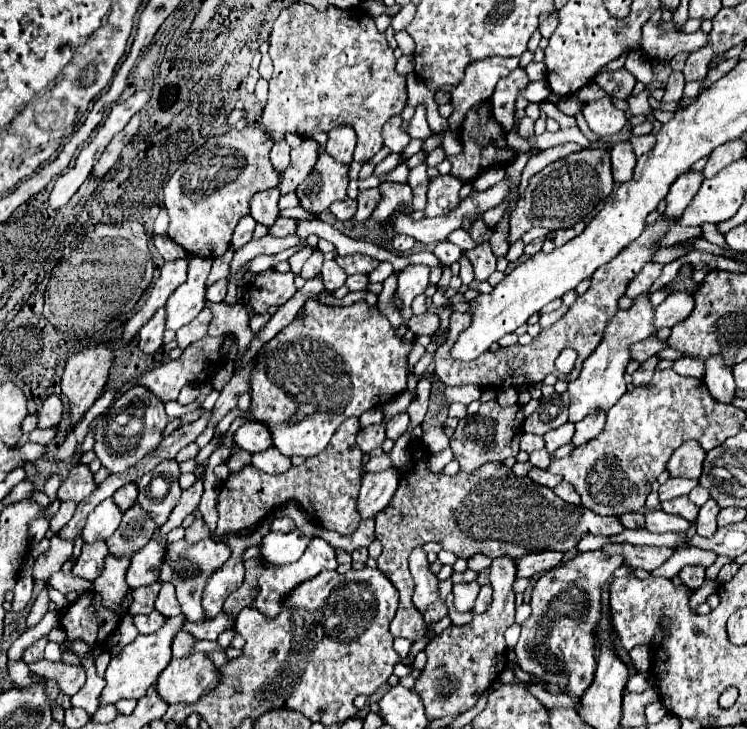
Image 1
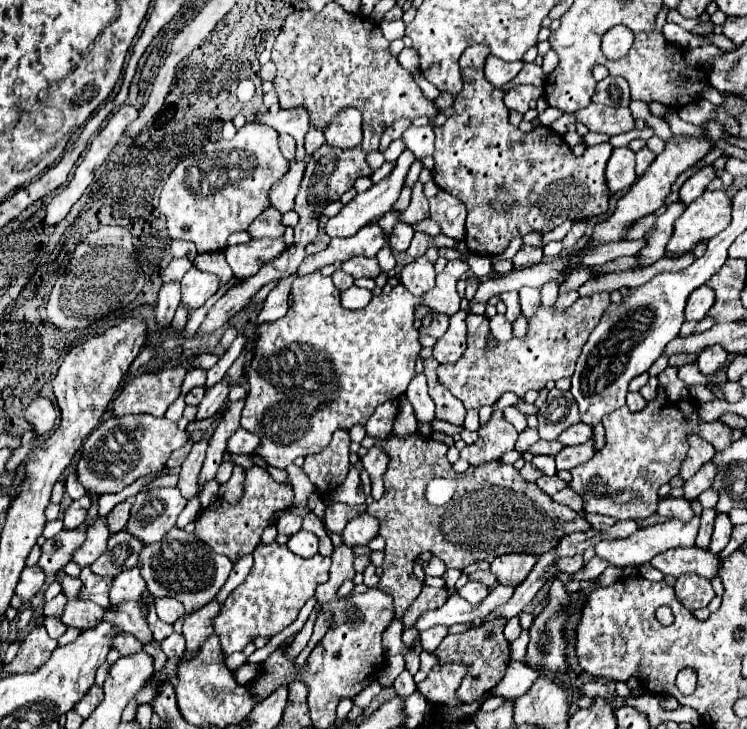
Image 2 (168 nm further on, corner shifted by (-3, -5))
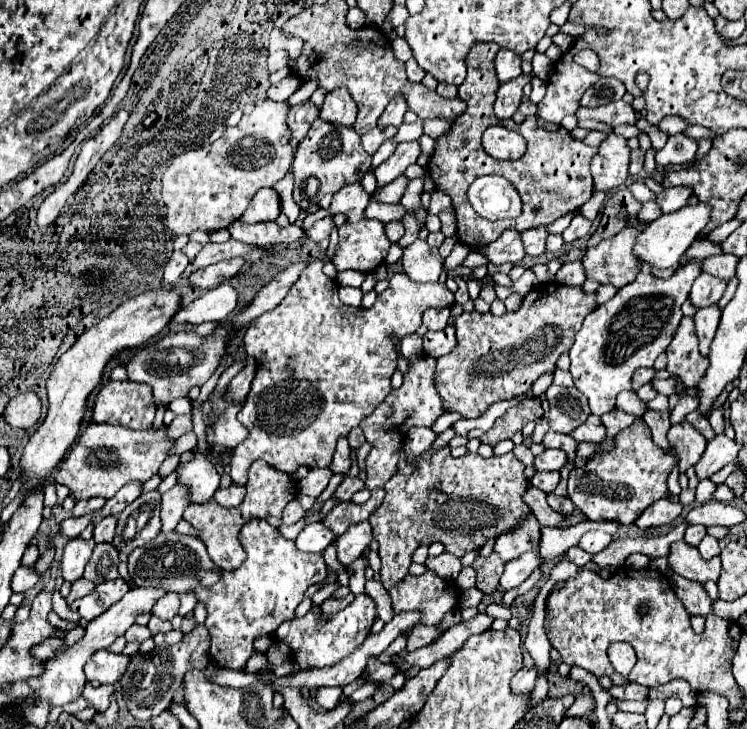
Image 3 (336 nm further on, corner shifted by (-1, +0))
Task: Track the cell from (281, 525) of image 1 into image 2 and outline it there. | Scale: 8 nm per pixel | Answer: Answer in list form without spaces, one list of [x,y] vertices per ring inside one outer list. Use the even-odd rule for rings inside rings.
[[[284,514],[284,516],[278,520],[276,528],[278,528],[280,534],[292,536],[292,534],[296,534],[296,532],[302,528],[302,518],[296,516],[296,514]]]

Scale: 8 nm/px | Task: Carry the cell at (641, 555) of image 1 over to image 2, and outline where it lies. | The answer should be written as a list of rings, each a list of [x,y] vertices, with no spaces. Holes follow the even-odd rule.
[[[696,546],[666,550],[662,554],[656,554],[650,560],[650,564],[654,568],[658,568],[662,574],[668,574],[674,578],[678,578],[686,572],[694,572],[694,574],[700,574],[700,576],[712,580],[720,568],[720,560],[716,554],[702,550],[702,548],[698,550]]]

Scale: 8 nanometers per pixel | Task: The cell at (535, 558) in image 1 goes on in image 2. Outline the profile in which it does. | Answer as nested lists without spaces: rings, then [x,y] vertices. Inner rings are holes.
[[[582,556],[560,558],[560,560],[556,560],[556,568],[558,568],[560,572],[568,572],[568,574],[572,574],[572,572],[578,572],[578,570],[582,568]]]

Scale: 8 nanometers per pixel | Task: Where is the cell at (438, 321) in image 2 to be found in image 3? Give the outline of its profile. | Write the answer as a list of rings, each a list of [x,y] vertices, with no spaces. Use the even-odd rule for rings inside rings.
[[[444,307],[444,309],[428,309],[424,313],[424,325],[430,329],[430,331],[442,331],[448,323],[448,317],[450,317],[450,309]]]

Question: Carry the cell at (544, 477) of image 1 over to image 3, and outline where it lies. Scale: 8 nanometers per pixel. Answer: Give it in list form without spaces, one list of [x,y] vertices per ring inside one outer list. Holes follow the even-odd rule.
[[[554,471],[554,473],[536,473],[532,479],[530,479],[530,485],[536,487],[536,489],[542,489],[544,493],[552,493],[556,489],[560,481],[560,475]]]

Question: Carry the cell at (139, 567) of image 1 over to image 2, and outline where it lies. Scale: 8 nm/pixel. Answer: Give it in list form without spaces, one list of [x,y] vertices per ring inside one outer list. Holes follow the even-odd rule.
[[[134,566],[132,570],[126,570],[124,574],[114,578],[114,584],[110,590],[110,602],[140,600],[144,590],[146,590],[146,582],[140,574],[140,566]]]

